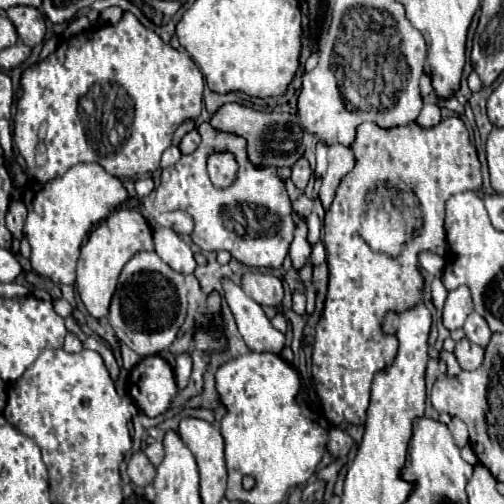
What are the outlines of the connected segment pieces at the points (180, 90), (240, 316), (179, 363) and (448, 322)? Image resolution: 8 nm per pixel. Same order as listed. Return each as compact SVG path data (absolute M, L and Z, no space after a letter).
M130 11L122 15L122 19L116 25L104 25L102 29L96 31L82 31L76 37L72 37L68 43L62 43L54 53L50 53L44 61L28 67L22 73L20 79L22 95L16 105L16 135L14 135L14 145L18 147L20 155L24 157L28 165L28 175L32 179L38 179L42 183L48 183L60 175L64 175L70 167L78 163L98 163L102 165L110 175L114 177L134 177L134 175L146 175L152 173L160 167L160 155L172 145L172 135L180 127L182 121L188 119L198 119L202 111L202 93L204 93L204 77L198 69L198 65L192 61L192 57L184 51L178 51L164 43L154 31L146 29Z
M226 277L222 279L222 289L224 289L224 301L230 307L238 325L238 333L242 335L246 345L252 351L280 353L284 347L284 333L272 327L262 307Z
M188 353L178 355L176 361L174 361L174 375L176 375L176 381L178 381L180 389L184 389L188 385L190 373L192 373L192 357Z
M458 287L448 293L442 309L442 323L448 331L456 331L464 325L466 317L472 313L472 297L466 287Z

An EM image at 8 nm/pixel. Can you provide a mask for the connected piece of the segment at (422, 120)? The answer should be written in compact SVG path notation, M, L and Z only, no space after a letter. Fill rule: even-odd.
M424 105L416 123L422 127L422 129L430 129L430 127L436 127L440 123L440 107L438 105Z

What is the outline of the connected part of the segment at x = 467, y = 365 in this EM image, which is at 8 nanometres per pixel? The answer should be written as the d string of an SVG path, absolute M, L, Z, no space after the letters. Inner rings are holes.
M460 339L456 343L454 355L456 355L456 361L458 361L460 369L474 371L474 369L480 367L480 363L484 359L484 349L478 347L478 345L472 345L468 339Z

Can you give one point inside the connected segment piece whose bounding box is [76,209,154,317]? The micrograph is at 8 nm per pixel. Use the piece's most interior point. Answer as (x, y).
(111, 244)

